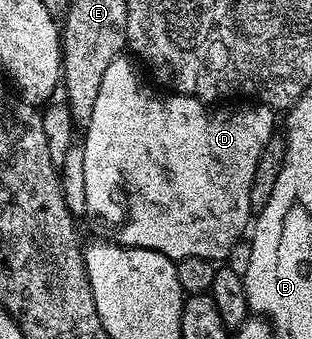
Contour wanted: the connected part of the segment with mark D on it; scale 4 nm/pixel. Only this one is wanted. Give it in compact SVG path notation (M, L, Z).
M123 56L108 64L92 120L84 127L86 143L81 143L80 149L84 156L86 214L99 218L110 233L107 235L119 246L148 248L175 260L188 256L225 259L231 248L243 241L251 225L252 176L256 176L256 164L268 140L275 137L275 111L261 104L207 104L173 92L163 93L161 98L128 58Z

